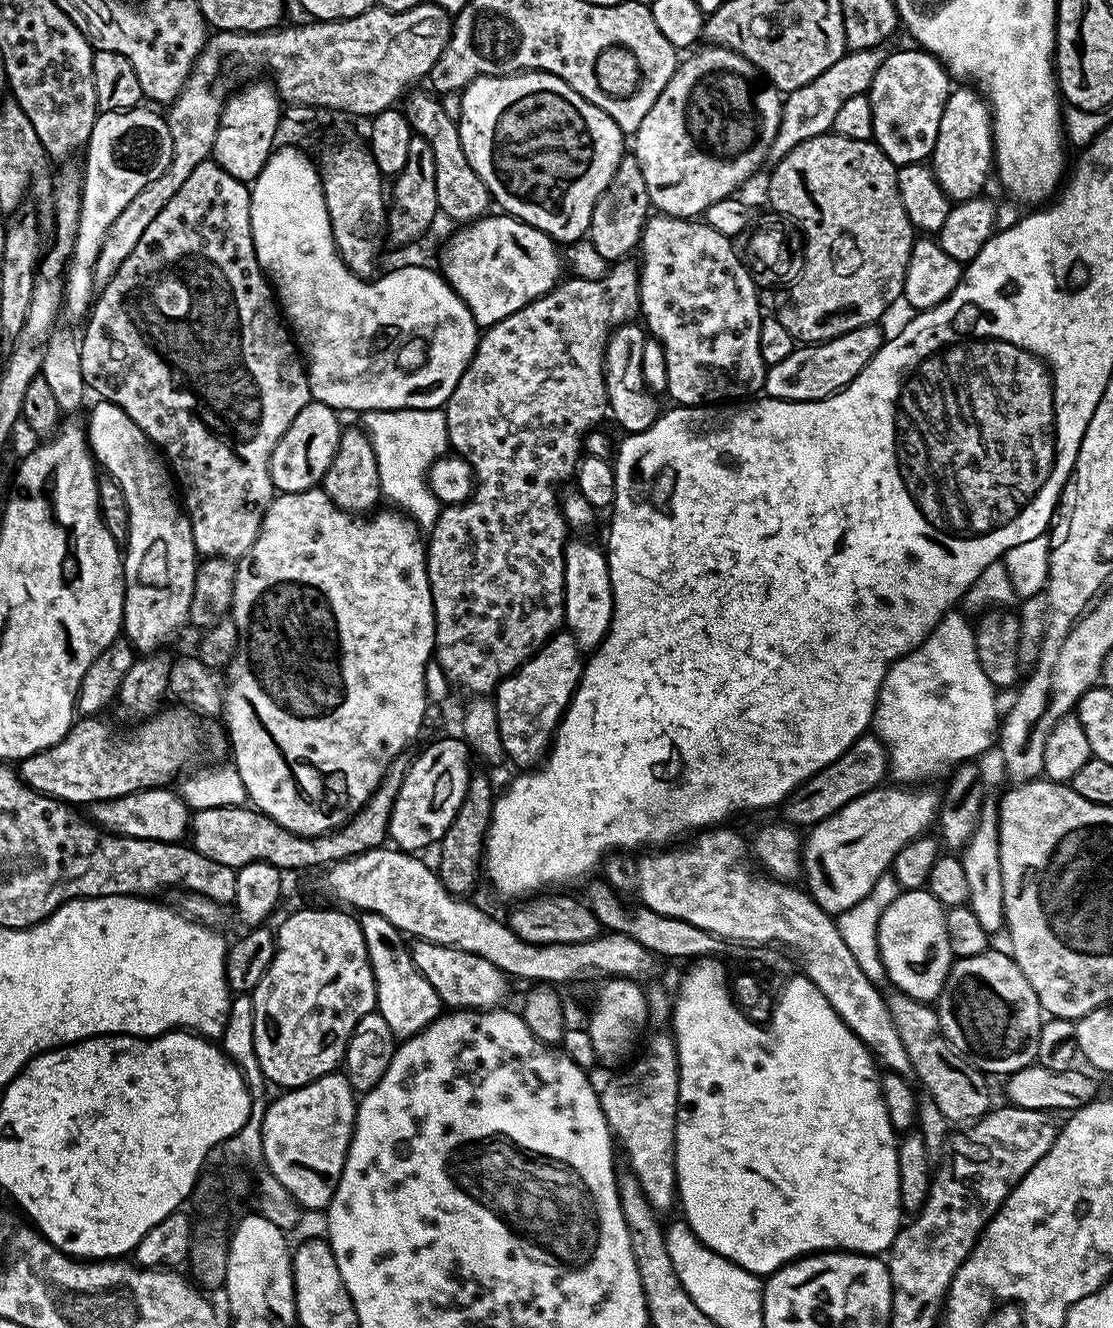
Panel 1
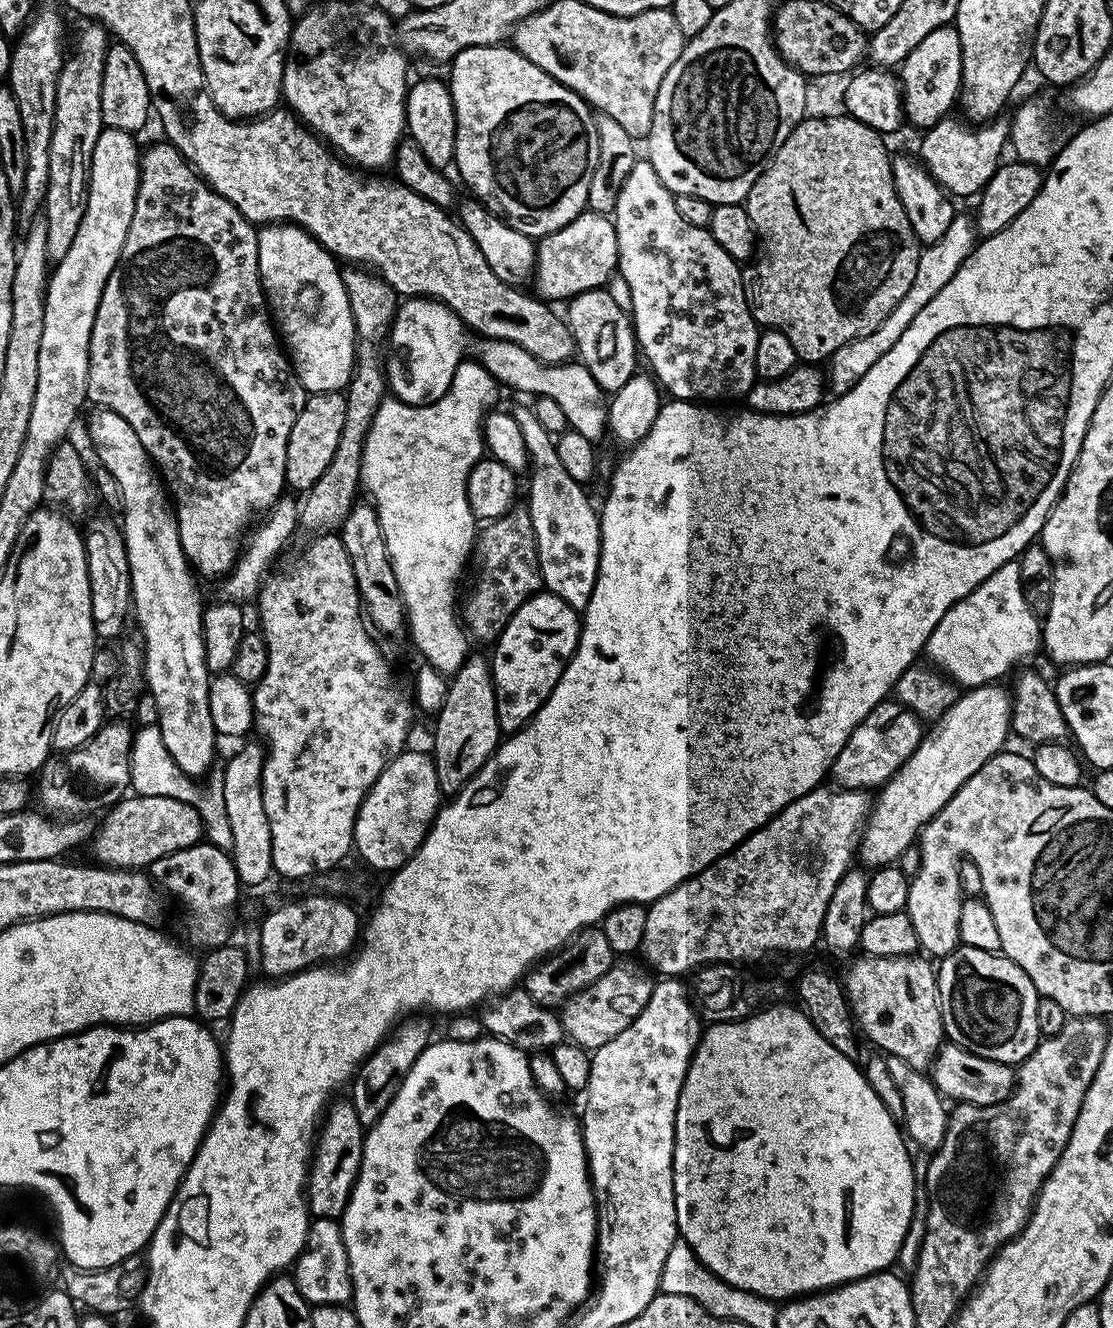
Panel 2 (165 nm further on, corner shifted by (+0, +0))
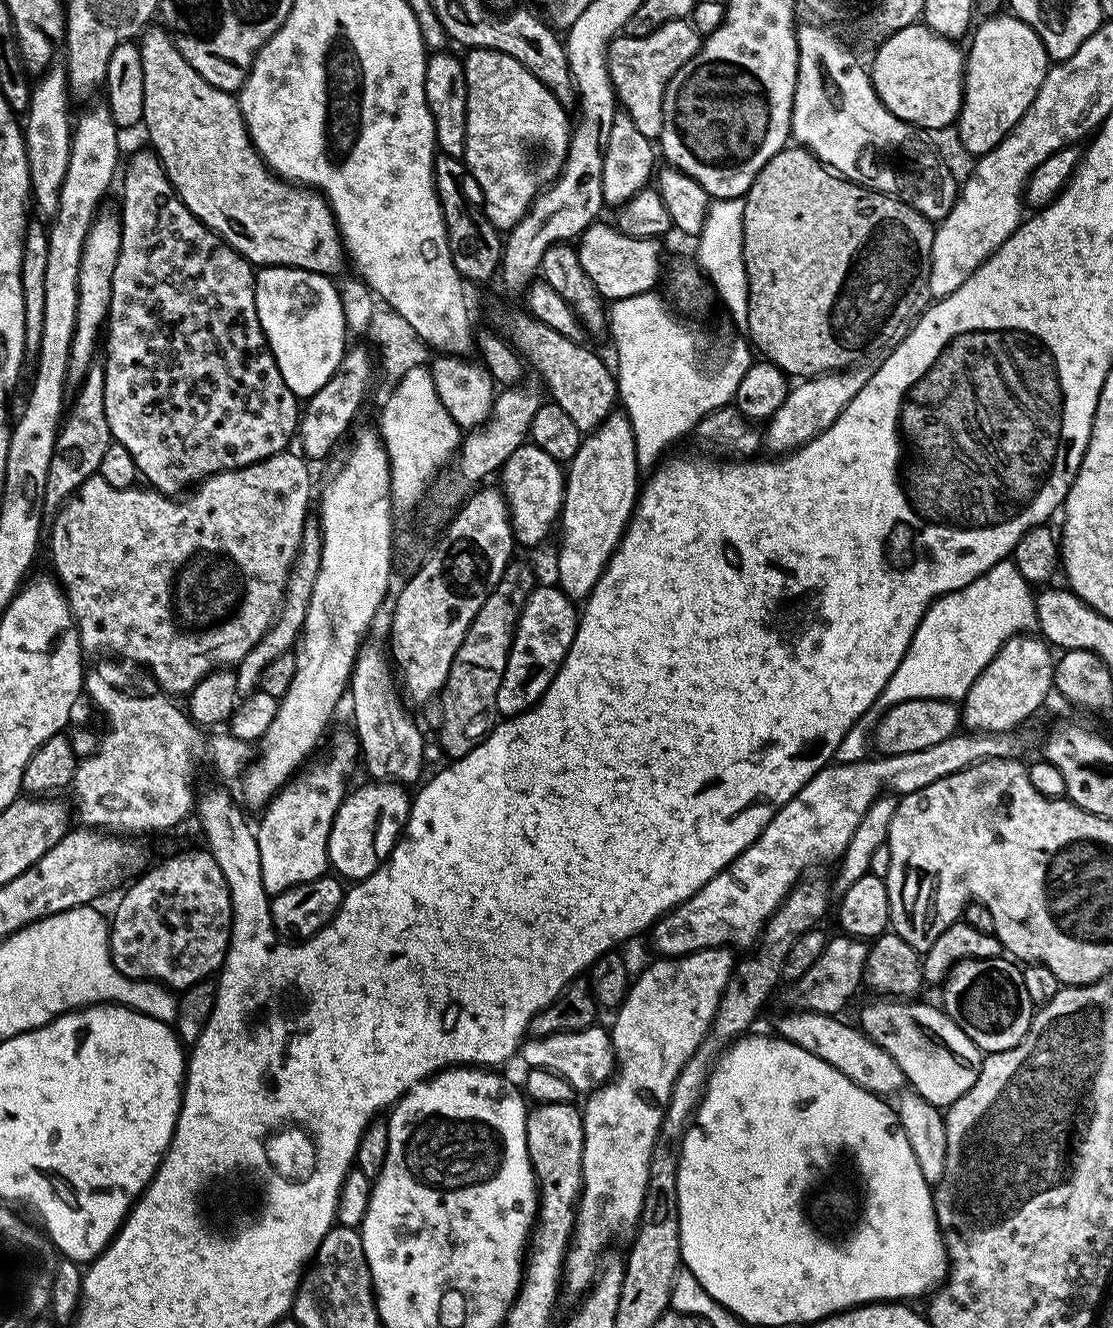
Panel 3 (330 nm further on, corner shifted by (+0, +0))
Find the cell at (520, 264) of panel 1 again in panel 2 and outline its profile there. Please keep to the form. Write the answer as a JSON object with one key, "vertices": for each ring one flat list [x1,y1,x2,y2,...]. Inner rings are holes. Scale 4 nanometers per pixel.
{"vertices":[[586,210,574,222,551,232,536,245,535,295,545,302,567,302,586,290,604,288,617,271,618,242,615,223,607,215]]}

